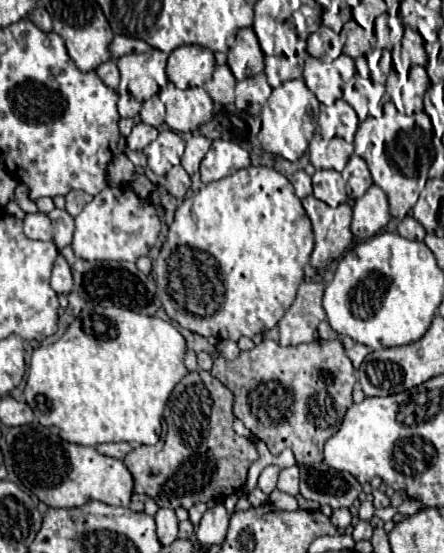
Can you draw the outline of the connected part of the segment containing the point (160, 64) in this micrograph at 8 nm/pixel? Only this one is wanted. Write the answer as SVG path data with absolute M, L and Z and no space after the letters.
M150 50L144 54L126 54L116 60L120 70L120 92L132 94L138 102L148 100L166 86L166 60L168 54L162 50Z

